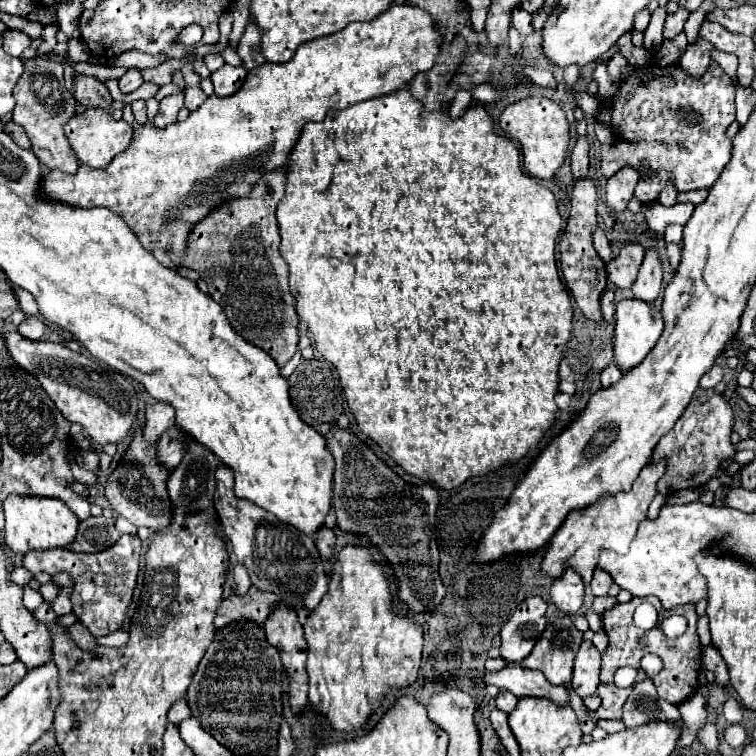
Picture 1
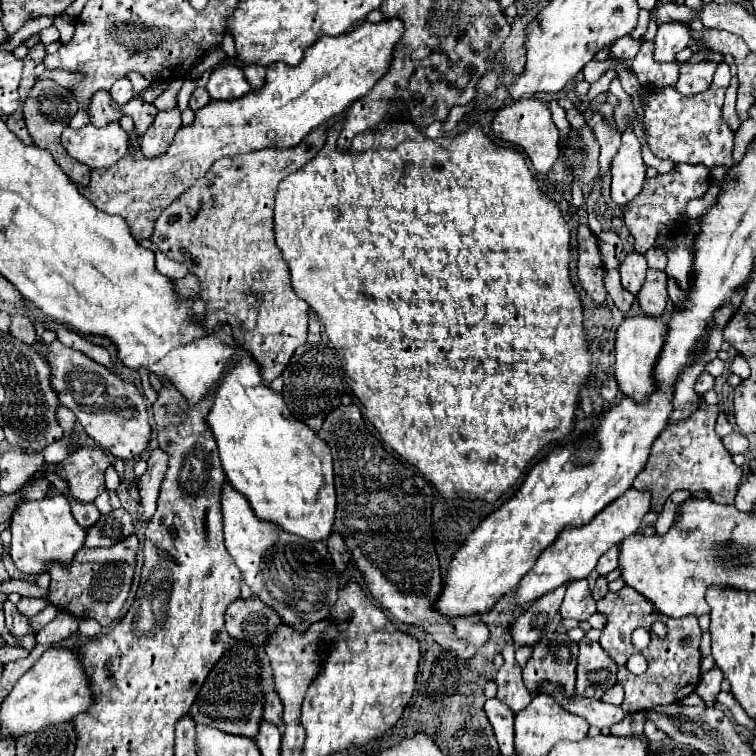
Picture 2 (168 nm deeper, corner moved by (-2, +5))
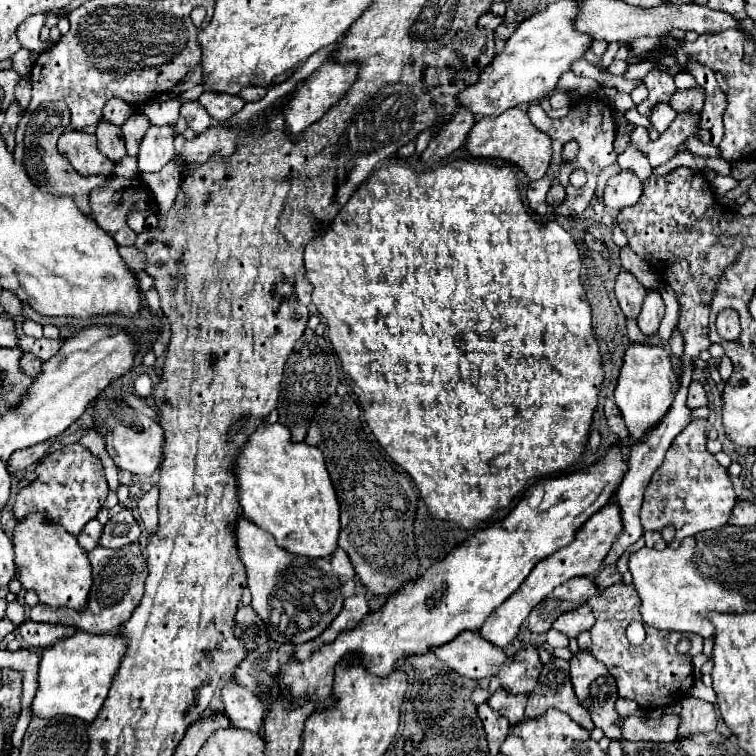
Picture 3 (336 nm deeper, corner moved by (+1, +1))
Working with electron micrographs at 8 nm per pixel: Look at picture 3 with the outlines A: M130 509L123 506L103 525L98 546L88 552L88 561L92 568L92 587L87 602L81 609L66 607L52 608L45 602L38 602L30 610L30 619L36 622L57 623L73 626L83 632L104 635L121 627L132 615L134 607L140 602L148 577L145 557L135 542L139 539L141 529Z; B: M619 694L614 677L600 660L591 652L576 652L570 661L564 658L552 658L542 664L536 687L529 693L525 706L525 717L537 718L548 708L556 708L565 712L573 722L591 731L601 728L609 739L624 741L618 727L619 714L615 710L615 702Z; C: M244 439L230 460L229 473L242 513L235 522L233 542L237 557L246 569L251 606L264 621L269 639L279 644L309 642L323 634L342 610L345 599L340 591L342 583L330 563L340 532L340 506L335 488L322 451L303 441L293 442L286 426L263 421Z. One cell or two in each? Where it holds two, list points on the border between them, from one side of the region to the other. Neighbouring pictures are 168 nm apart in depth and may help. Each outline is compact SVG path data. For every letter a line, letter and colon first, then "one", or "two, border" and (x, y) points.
A: two, border (134, 543), (127, 543), (122, 547), (116, 548), (98, 545)
B: two, border (570, 661), (568, 676), (572, 689), (577, 700), (590, 715), (595, 726)
C: two, border (241, 514), (269, 533), (282, 547), (292, 553), (303, 554), (309, 557), (329, 557)

